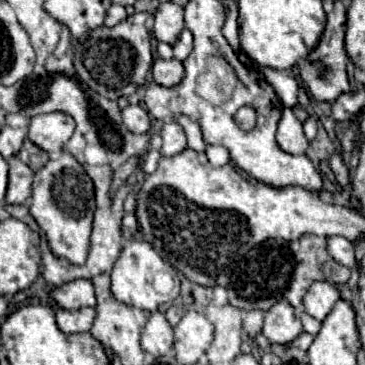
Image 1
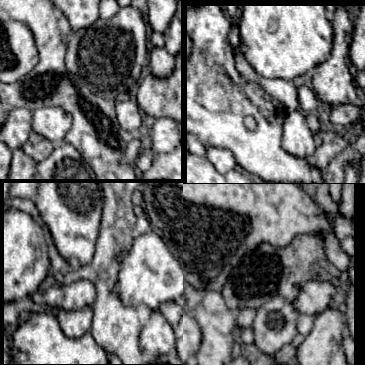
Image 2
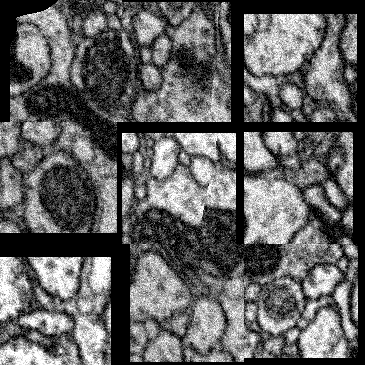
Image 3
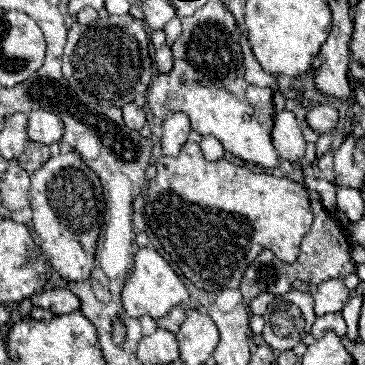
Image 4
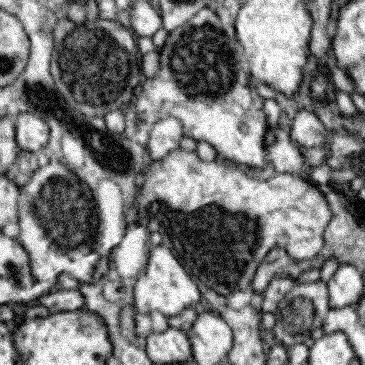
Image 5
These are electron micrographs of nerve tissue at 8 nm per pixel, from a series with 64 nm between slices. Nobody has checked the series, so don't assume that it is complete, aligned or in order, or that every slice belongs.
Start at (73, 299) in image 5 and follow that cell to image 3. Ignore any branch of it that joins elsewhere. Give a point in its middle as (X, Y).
(52, 324)

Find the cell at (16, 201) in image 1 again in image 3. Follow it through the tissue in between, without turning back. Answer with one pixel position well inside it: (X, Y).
(9, 187)

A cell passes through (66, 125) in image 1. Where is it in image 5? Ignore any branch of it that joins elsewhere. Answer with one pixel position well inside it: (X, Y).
(31, 133)

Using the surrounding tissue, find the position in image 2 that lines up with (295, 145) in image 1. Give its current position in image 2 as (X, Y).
(302, 147)

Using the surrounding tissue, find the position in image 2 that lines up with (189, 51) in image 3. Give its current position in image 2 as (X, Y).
(206, 45)

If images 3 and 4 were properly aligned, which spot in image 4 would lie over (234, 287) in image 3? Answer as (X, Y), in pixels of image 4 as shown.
(225, 301)

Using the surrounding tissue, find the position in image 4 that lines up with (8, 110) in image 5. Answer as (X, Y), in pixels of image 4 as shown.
(20, 106)

